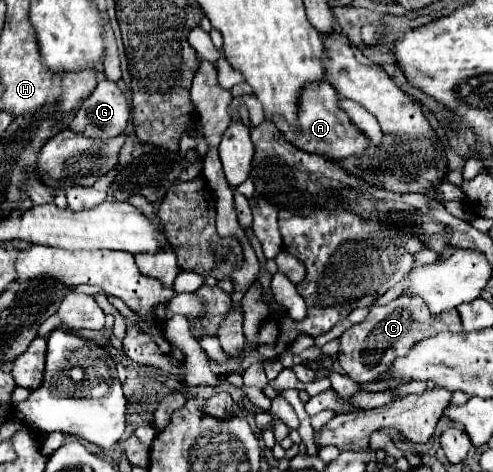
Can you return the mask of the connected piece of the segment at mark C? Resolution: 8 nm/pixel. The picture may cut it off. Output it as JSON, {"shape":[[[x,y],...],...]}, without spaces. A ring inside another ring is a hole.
{"shape":[[[403,295],[389,305],[373,305],[369,309],[369,315],[363,323],[347,329],[343,333],[341,341],[341,351],[339,351],[339,363],[343,371],[355,381],[355,383],[373,383],[383,379],[393,361],[397,357],[405,357],[413,345],[419,341],[433,337],[441,331],[451,331],[451,333],[463,333],[461,317],[457,309],[449,309],[439,313],[437,317],[431,315],[423,299]],[[365,339],[367,339],[367,349],[365,349]]]}

